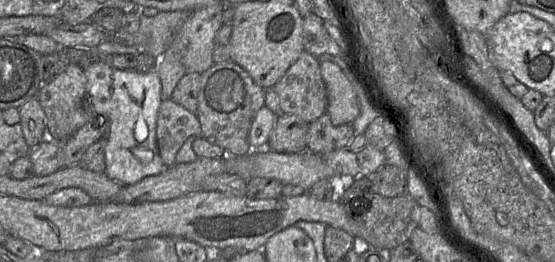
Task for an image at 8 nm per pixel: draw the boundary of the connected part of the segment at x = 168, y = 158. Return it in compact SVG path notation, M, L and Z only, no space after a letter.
M171 99L162 100L156 126L158 151L166 167L176 164L176 154L189 137L201 137L200 122L192 113Z

